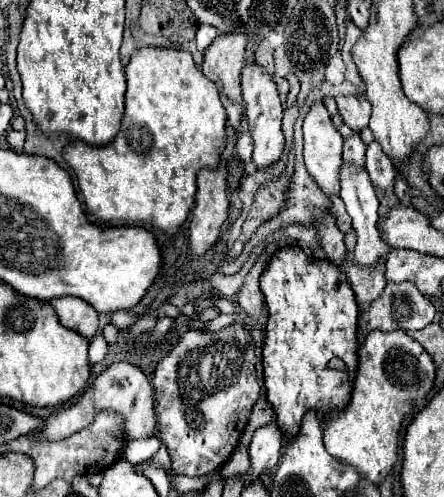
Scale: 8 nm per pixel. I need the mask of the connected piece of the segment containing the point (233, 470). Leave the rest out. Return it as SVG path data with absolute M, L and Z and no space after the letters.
M244 444L238 446L238 450L230 456L230 460L222 466L222 476L224 478L232 478L232 476L240 476L244 474L244 470L248 470L250 460L248 460L248 450Z

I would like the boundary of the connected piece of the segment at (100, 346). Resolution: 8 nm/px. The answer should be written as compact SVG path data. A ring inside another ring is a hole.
M98 332L98 334L90 340L90 348L88 348L88 362L90 362L90 364L98 364L98 362L102 362L102 360L104 360L104 356L106 356L106 352L108 352L108 344L106 344L104 336Z

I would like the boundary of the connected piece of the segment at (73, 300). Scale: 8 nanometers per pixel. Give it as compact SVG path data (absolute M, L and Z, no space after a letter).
M76 296L54 298L52 306L56 308L58 318L66 328L72 328L74 332L82 334L88 340L98 332L98 312L82 298Z

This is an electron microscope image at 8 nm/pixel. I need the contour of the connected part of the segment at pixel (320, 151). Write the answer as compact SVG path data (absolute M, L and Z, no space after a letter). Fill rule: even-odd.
M322 100L314 102L312 108L308 110L304 124L302 124L302 132L304 132L304 162L306 168L310 172L310 176L318 182L318 186L324 190L324 194L338 194L340 192L340 184L338 184L338 170L342 164L342 144L344 138L338 134L338 130L332 124L332 118L324 106Z

